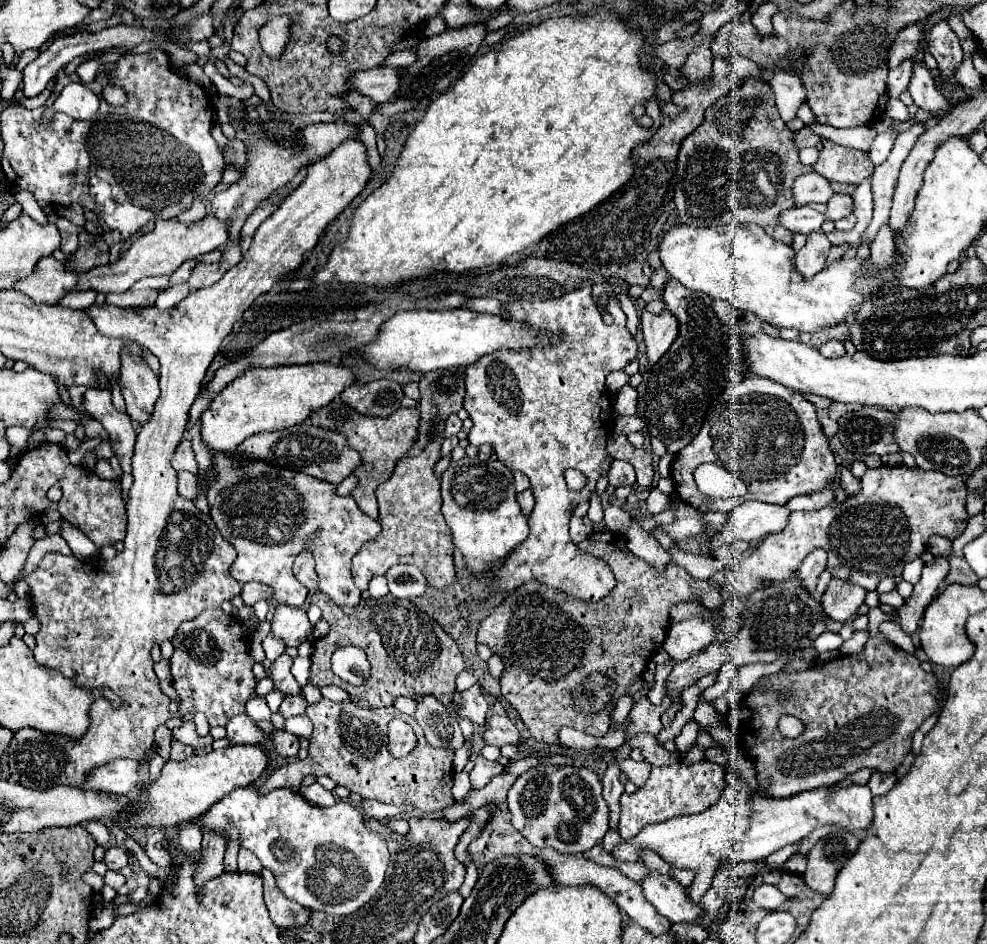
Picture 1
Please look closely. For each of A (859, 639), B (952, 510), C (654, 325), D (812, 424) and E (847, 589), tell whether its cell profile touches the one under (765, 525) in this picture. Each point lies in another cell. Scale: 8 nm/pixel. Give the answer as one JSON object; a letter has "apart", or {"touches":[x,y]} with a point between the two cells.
{"A":"apart","B":{"touches":[779,530]},"C":"apart","D":{"touches":[757,500]},"E":"apart"}

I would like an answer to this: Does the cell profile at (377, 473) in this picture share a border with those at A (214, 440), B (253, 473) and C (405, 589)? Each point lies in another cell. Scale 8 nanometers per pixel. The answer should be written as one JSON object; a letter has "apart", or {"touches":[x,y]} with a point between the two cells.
{"A":{"touches":[321,406]},"B":{"touches":[361,510]},"C":"apart"}

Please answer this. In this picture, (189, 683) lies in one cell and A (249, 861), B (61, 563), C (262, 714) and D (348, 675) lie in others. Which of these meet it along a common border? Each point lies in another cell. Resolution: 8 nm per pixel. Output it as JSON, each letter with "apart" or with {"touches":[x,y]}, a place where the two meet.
{"A":"apart","B":{"touches":[192,618]},"C":{"touches":[247,701]},"D":"apart"}

